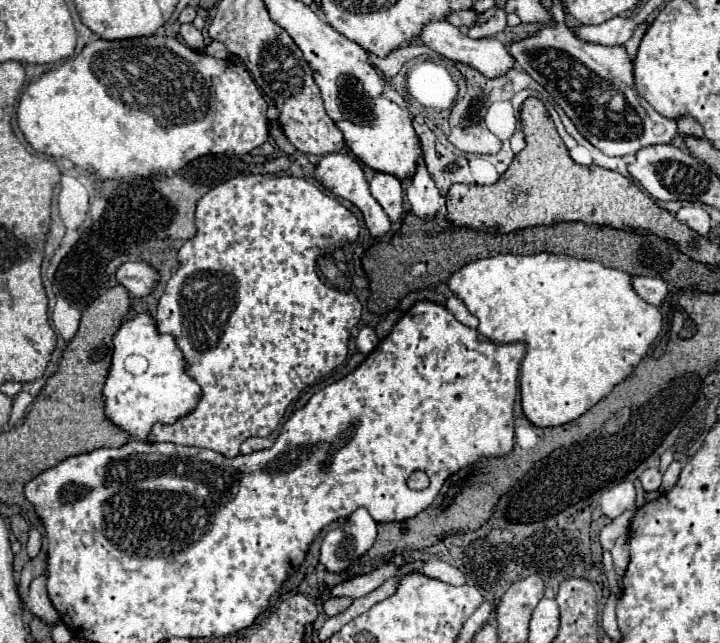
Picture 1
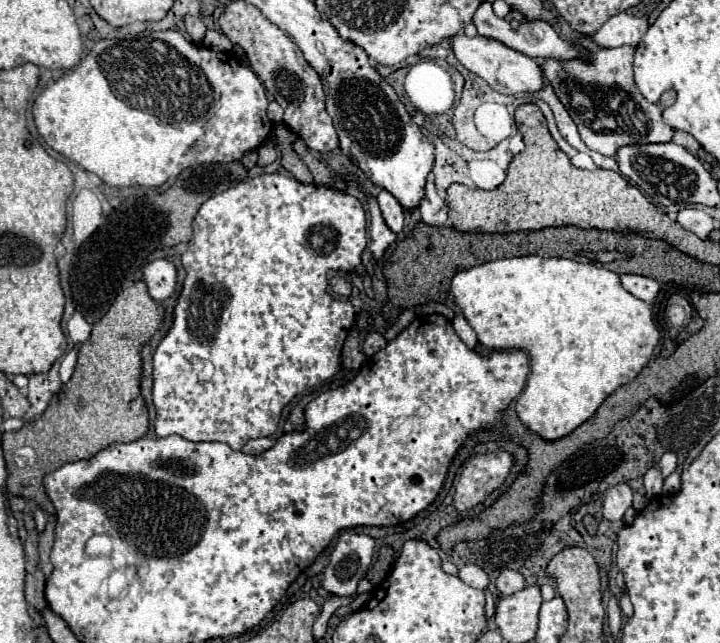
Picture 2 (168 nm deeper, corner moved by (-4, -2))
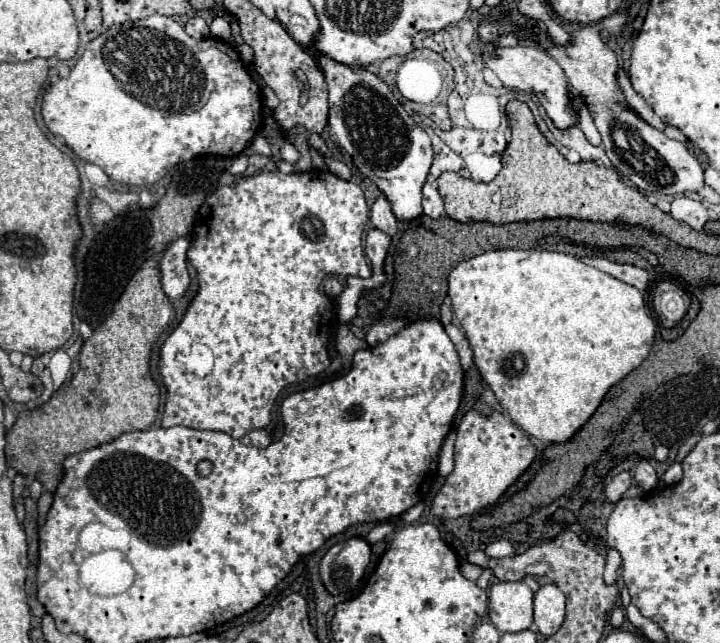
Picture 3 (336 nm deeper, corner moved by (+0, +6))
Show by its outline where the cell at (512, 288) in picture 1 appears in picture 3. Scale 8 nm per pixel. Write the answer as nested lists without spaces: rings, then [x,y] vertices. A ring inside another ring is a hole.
[[[498,249],[498,251],[486,251],[478,257],[472,257],[468,261],[462,261],[458,263],[450,277],[448,277],[448,295],[452,299],[452,307],[454,307],[454,315],[456,319],[460,321],[470,345],[472,345],[472,351],[474,351],[474,363],[476,367],[480,369],[484,381],[490,385],[490,389],[494,391],[496,399],[500,401],[500,405],[504,407],[504,411],[510,415],[510,419],[522,427],[528,435],[540,439],[540,441],[546,441],[546,443],[564,443],[568,441],[586,421],[588,417],[596,411],[596,407],[600,405],[602,397],[606,395],[606,391],[616,385],[620,379],[624,379],[632,369],[636,369],[650,353],[652,349],[652,343],[654,343],[654,333],[656,333],[656,323],[652,321],[652,317],[646,313],[646,307],[644,307],[644,297],[642,293],[616,279],[616,277],[610,277],[606,273],[602,273],[600,269],[596,267],[590,267],[586,263],[582,263],[578,257],[574,255],[566,255],[566,253],[558,253],[558,251],[534,251],[534,249]],[[514,355],[522,355],[524,359],[524,369],[520,373],[506,373],[502,369],[502,365],[514,357]]]

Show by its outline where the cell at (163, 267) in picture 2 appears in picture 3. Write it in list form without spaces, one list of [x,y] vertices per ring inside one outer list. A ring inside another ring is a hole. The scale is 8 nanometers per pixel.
[[[190,237],[176,239],[160,259],[160,283],[162,291],[170,299],[182,297],[190,285],[190,275],[186,269],[186,249],[190,243]]]

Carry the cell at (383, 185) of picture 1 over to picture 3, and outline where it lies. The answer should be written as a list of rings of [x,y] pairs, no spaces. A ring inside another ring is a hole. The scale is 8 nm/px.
[[[380,195],[380,197],[374,201],[372,211],[370,211],[370,221],[372,221],[372,225],[374,225],[376,229],[388,233],[390,237],[398,231],[398,219],[396,219],[394,213],[392,213],[392,203],[390,203],[384,195]]]

